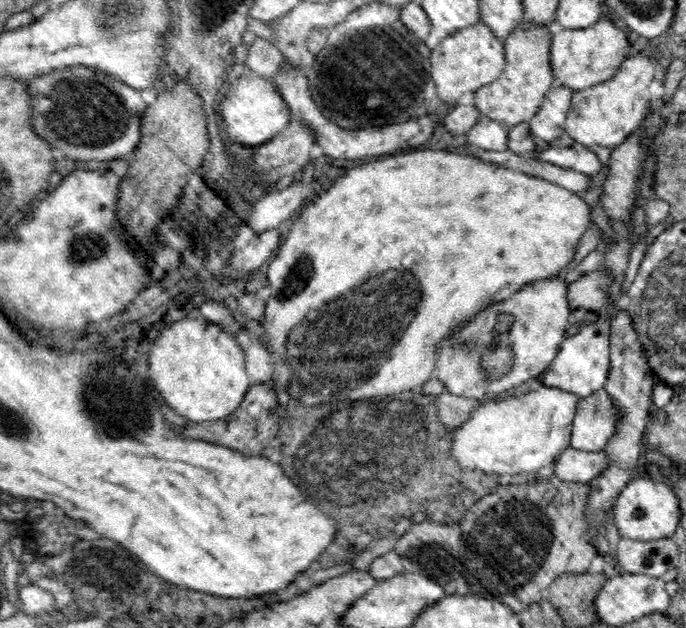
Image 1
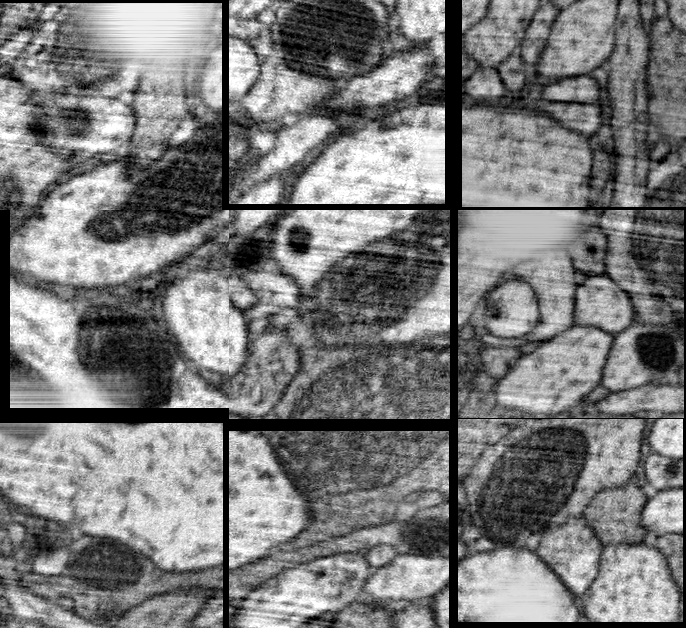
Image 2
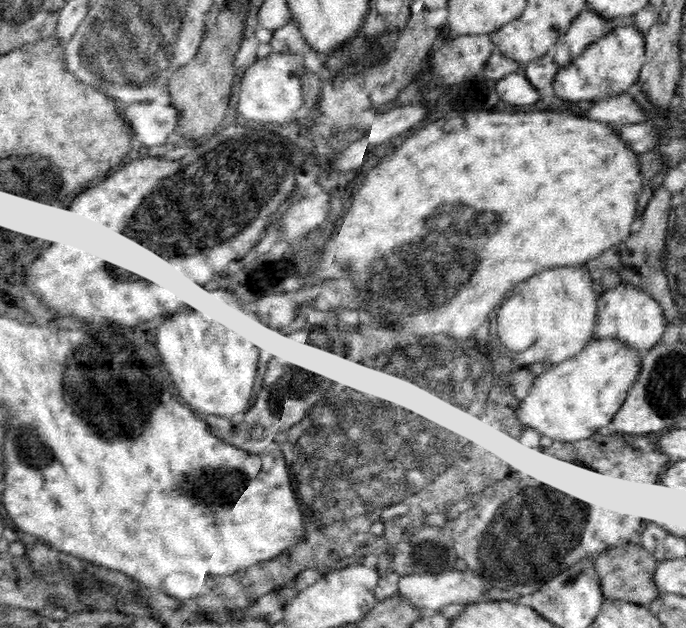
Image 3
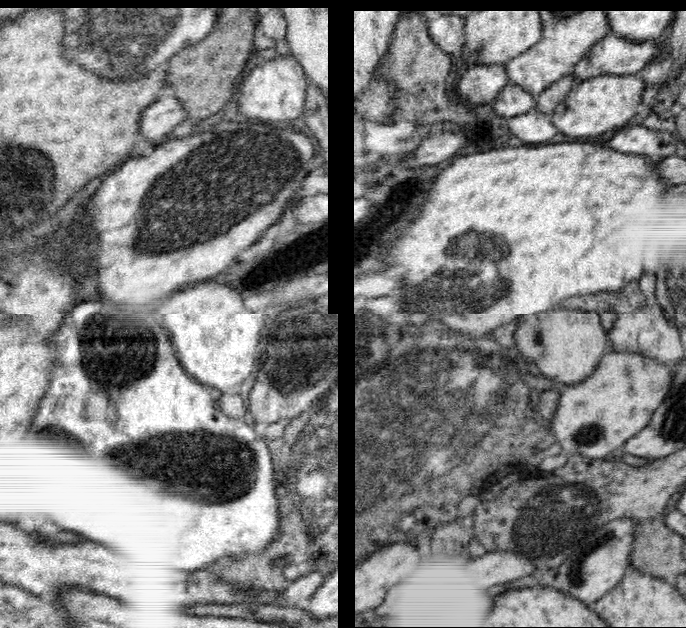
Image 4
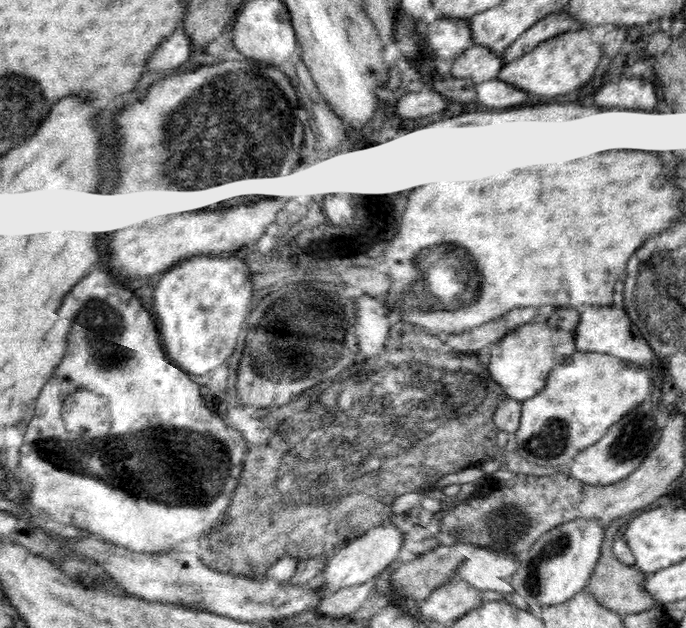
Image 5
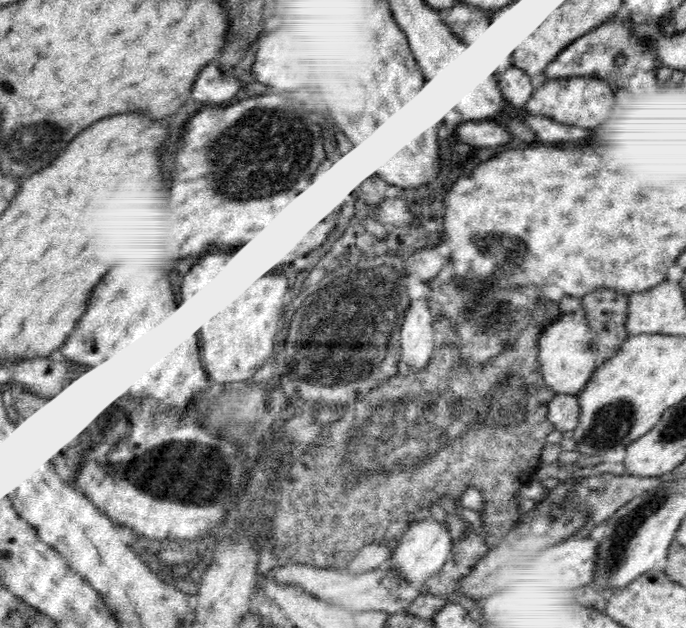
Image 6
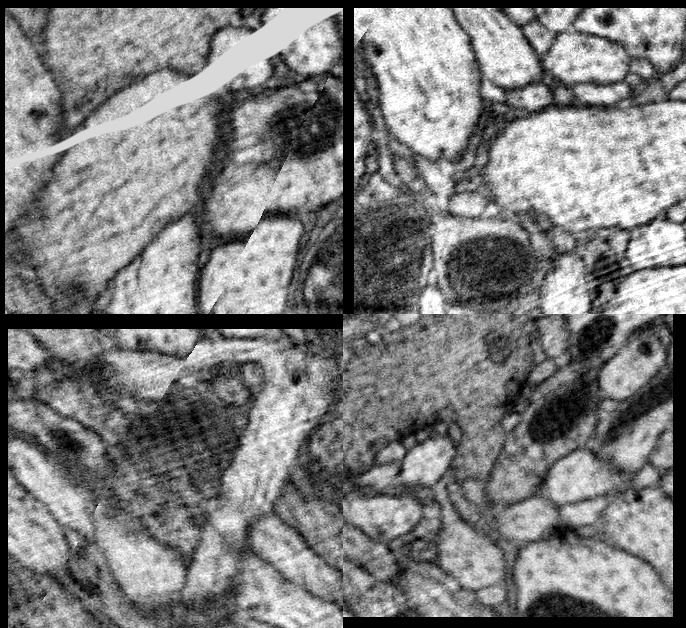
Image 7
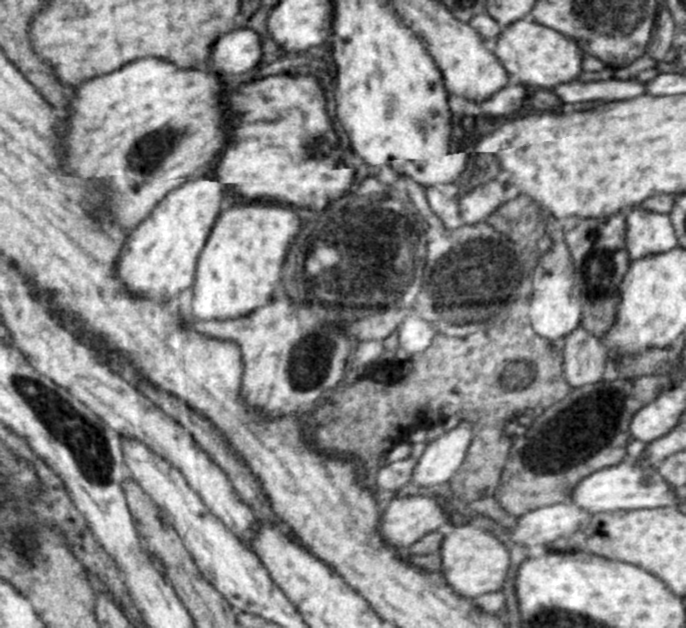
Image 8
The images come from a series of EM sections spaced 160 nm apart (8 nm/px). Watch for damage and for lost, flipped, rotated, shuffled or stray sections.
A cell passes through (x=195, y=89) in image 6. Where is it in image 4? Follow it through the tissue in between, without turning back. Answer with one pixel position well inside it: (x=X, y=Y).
(x=162, y=118)

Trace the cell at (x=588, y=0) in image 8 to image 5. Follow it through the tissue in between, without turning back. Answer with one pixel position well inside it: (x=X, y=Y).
(x=545, y=30)

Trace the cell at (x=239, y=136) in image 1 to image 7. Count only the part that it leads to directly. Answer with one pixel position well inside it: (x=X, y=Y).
(x=308, y=45)

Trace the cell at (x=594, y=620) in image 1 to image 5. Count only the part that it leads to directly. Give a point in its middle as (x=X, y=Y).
(x=616, y=587)

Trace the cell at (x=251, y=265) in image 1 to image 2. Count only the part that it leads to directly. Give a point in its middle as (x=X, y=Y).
(x=255, y=214)

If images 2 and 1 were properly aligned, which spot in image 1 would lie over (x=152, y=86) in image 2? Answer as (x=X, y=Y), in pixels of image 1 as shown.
(x=183, y=88)

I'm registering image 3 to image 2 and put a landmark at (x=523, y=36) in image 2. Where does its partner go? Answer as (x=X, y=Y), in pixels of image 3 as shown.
(x=551, y=54)

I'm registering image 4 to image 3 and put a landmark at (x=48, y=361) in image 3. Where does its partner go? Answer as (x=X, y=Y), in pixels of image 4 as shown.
(x=56, y=339)

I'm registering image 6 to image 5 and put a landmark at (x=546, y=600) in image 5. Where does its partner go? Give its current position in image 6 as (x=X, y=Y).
(x=609, y=601)

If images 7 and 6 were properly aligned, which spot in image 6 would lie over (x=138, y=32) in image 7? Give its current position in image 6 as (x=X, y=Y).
(x=129, y=52)

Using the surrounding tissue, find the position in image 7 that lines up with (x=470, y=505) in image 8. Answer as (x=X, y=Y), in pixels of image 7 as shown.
(x=479, y=486)

